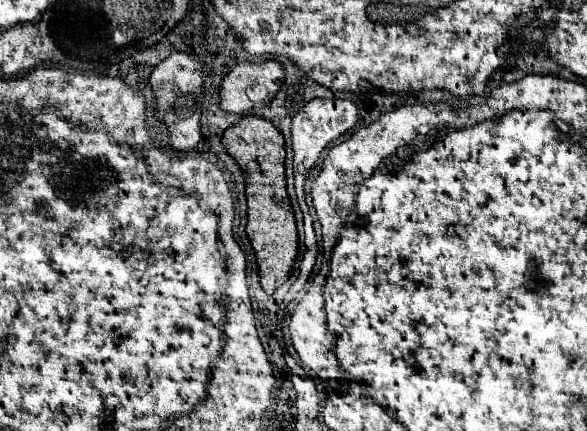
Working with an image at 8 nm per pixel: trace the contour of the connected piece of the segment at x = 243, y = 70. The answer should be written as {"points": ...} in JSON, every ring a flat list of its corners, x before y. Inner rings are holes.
{"points":[[279,60,239,62,221,82,221,108,233,114,253,110,253,104,269,104,285,80]]}

